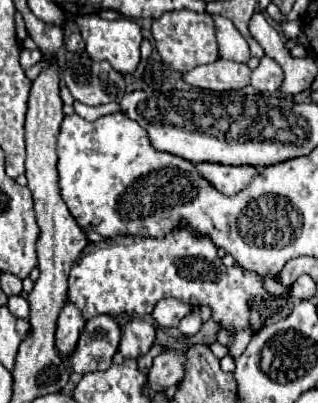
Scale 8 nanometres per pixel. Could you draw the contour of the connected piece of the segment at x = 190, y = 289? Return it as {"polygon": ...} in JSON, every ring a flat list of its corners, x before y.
{"polygon":[[178,228,162,240,142,236,116,236,104,242,88,244,70,270,70,302,80,310,84,320,90,320,100,314,148,316,156,302,162,298,176,298,184,304,192,304,194,312,198,312,202,306,208,306,212,310,212,318,224,330,240,332,250,326,252,332,258,332,268,316,280,312,280,308,288,304,290,294,274,296,264,288,260,274,248,272,242,266,226,268,216,254,214,242,210,238,192,234,190,228]]}

